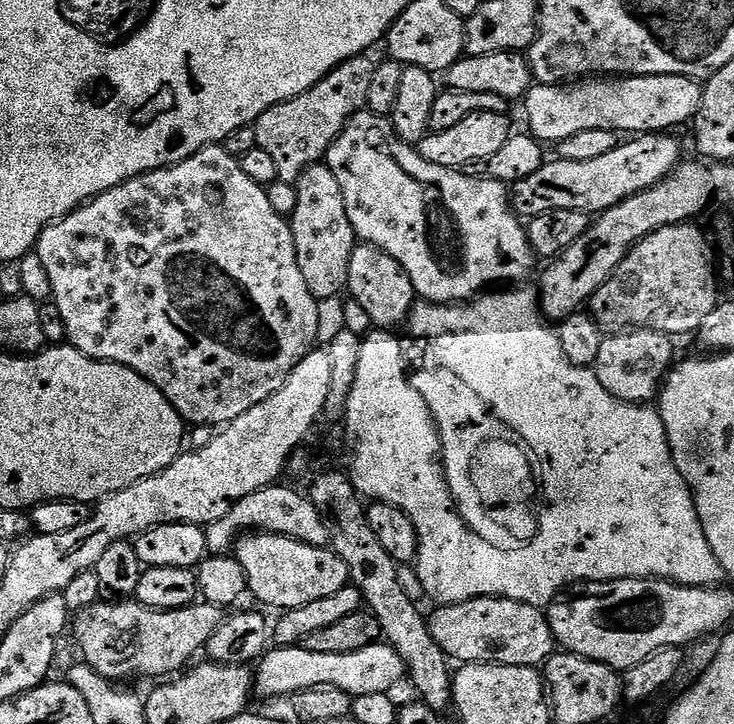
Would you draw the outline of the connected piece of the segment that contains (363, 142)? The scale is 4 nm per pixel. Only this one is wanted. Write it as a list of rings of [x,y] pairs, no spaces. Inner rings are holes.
[[[370,111],[356,113],[355,116],[349,116],[348,124],[338,134],[338,138],[330,146],[326,163],[330,170],[334,170],[334,178],[342,186],[342,198],[346,202],[346,214],[350,214],[350,226],[354,226],[357,237],[365,244],[373,244],[375,248],[381,248],[410,278],[414,286],[417,297],[421,301],[429,304],[459,304],[461,302],[471,301],[473,298],[481,295],[485,290],[491,289],[499,280],[512,280],[508,282],[524,282],[532,272],[532,260],[534,253],[530,242],[528,241],[528,230],[525,221],[514,211],[514,205],[510,199],[509,185],[500,180],[485,178],[480,176],[467,176],[469,173],[464,170],[447,168],[446,166],[434,166],[429,160],[421,160],[419,151],[413,150],[409,145],[403,142],[395,142],[388,149],[379,148],[372,144],[372,136],[396,136],[396,127],[392,125],[391,119],[386,116],[379,116]]]

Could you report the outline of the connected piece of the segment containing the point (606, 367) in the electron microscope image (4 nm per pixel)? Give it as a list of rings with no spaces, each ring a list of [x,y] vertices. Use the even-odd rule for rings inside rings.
[[[649,328],[620,330],[603,337],[594,365],[598,382],[619,400],[631,404],[648,404],[657,399],[665,376],[672,371],[677,359],[673,337]]]

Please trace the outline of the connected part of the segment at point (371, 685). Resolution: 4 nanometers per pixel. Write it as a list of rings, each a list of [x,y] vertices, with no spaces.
[[[386,642],[354,650],[354,654],[318,654],[303,646],[276,646],[264,653],[254,672],[254,692],[259,696],[284,696],[311,688],[337,688],[352,697],[362,694],[391,693],[392,687],[406,676],[402,658]]]

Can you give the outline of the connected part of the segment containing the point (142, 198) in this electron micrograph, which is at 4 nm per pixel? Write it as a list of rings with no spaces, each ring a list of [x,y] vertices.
[[[211,144],[209,148],[198,150],[198,154],[194,154],[190,158],[178,162],[172,168],[159,168],[153,172],[142,174],[138,178],[123,180],[118,186],[114,186],[114,190],[106,190],[101,196],[96,196],[92,200],[89,200],[81,208],[75,208],[71,214],[53,222],[43,232],[39,242],[36,243],[34,255],[42,258],[47,272],[50,273],[52,300],[58,306],[58,314],[62,314],[62,322],[66,322],[67,343],[90,358],[104,360],[107,364],[121,364],[123,368],[134,370],[139,376],[150,381],[167,398],[170,406],[174,406],[174,410],[180,416],[181,420],[192,426],[223,426],[231,424],[234,418],[246,414],[246,410],[254,410],[254,406],[266,402],[266,398],[270,398],[270,394],[274,394],[283,386],[288,375],[294,370],[294,366],[298,366],[298,362],[302,362],[305,354],[313,351],[314,345],[317,343],[315,340],[316,335],[320,332],[321,305],[314,298],[314,294],[310,294],[310,289],[306,287],[306,282],[302,279],[302,270],[298,267],[298,254],[294,254],[294,234],[292,233],[291,223],[285,217],[277,214],[274,206],[270,206],[270,198],[268,197],[267,191],[258,182],[250,182],[250,177],[247,176],[246,170],[242,170],[239,159],[231,156],[228,153],[227,147],[221,146],[220,144]]]

